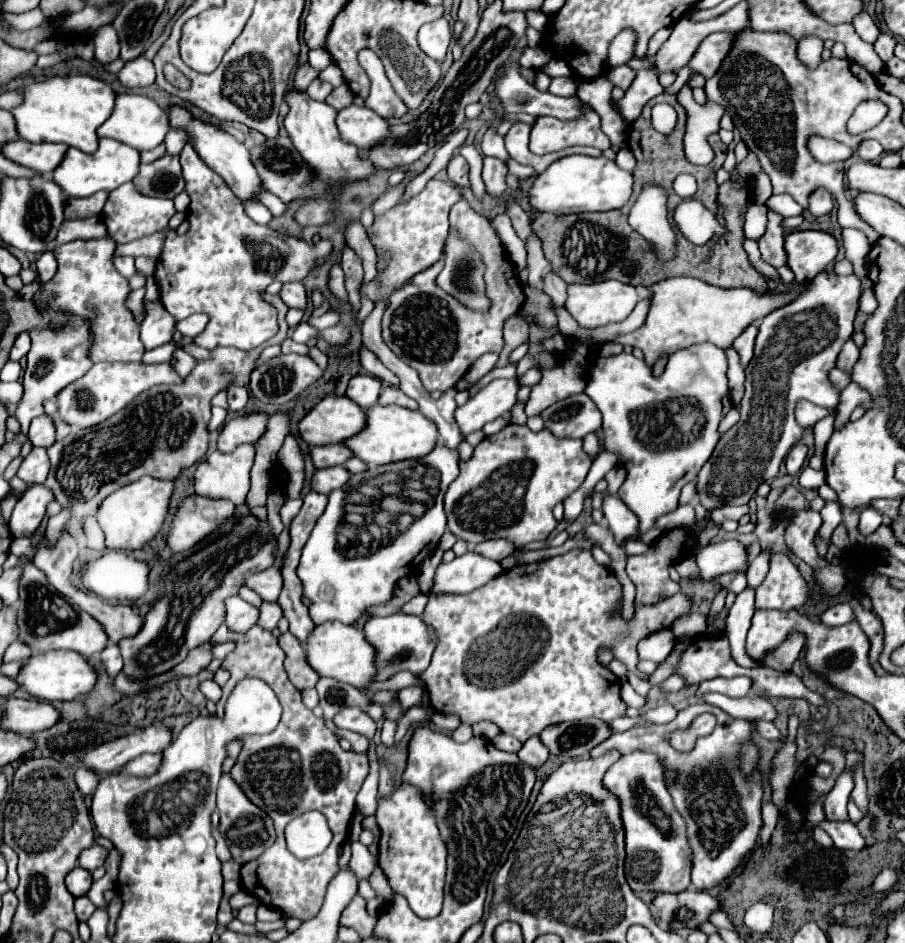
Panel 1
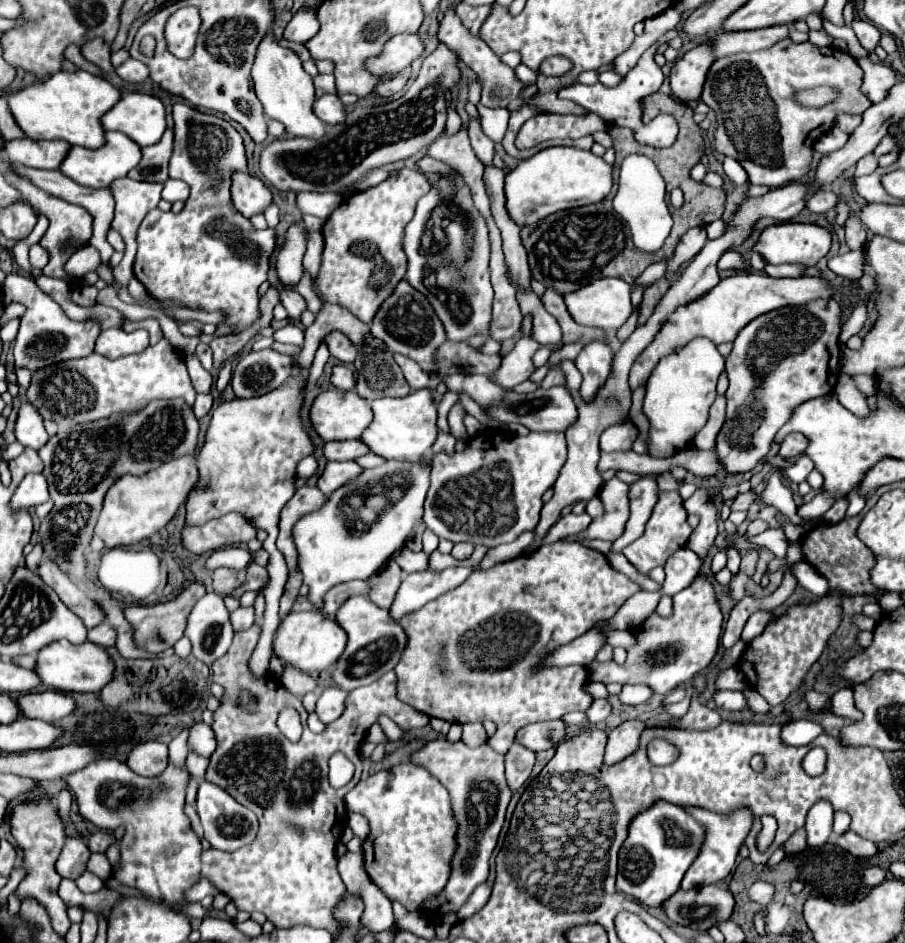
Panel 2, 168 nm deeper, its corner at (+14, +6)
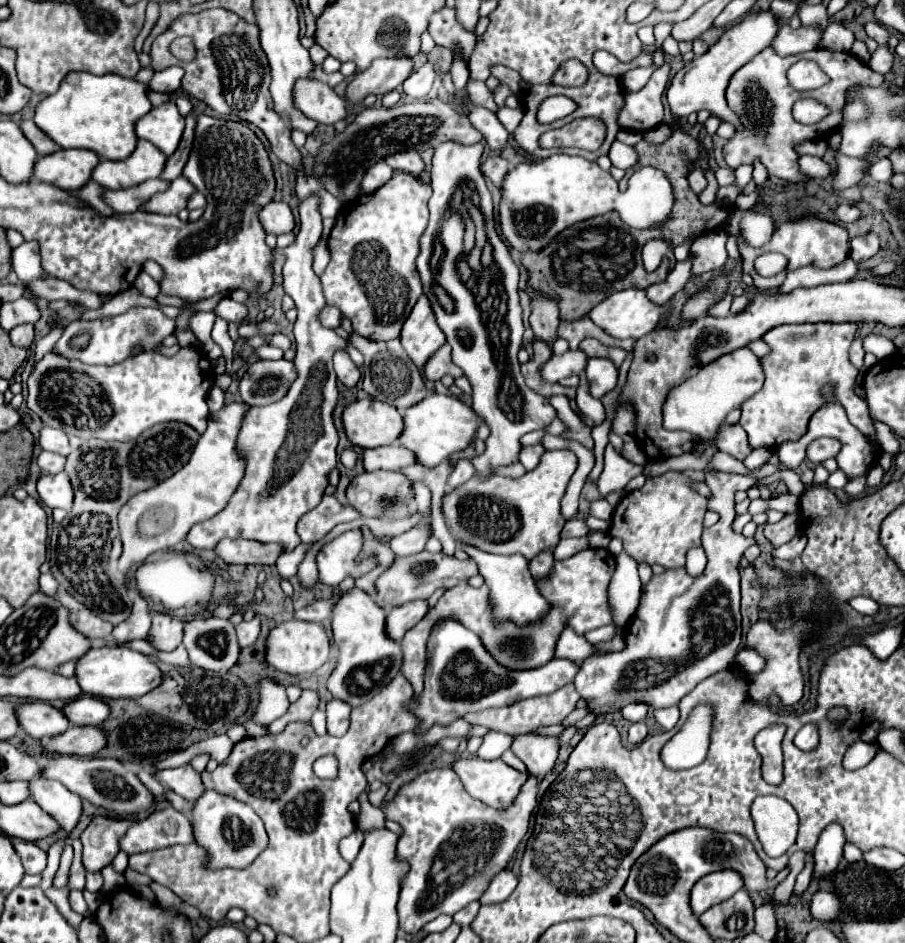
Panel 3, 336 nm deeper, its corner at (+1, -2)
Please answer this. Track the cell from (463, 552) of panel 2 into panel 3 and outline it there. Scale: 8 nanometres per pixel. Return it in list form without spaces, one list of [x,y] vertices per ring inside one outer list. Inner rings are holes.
[[[421,551],[421,553],[409,555],[409,557],[397,557],[393,567],[387,569],[377,579],[379,593],[377,593],[375,601],[381,607],[389,609],[389,607],[397,607],[407,601],[413,601],[413,599],[429,599],[435,589],[439,589],[439,587],[451,589],[455,583],[467,581],[473,575],[477,575],[477,567],[471,557],[465,561],[459,561],[455,557],[447,557],[445,553],[429,553],[429,551]]]

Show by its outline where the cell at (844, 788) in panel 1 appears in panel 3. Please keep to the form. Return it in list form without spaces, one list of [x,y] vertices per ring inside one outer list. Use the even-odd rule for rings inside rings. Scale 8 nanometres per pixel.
[[[831,823],[823,829],[819,835],[819,841],[813,851],[815,859],[815,871],[813,875],[819,879],[831,871],[837,869],[841,857],[843,857],[843,845],[845,845],[845,833],[839,823]]]

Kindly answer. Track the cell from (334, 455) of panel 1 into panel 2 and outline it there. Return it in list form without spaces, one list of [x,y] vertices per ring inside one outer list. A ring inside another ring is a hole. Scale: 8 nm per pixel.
[[[360,439],[354,441],[330,441],[324,445],[324,455],[332,461],[354,461],[362,455],[370,453],[370,449],[366,447],[366,443],[362,443]]]

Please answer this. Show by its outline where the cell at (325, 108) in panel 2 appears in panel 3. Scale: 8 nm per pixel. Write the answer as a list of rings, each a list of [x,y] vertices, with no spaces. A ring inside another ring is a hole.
[[[317,79],[295,85],[295,105],[319,125],[333,125],[347,117],[347,101]]]

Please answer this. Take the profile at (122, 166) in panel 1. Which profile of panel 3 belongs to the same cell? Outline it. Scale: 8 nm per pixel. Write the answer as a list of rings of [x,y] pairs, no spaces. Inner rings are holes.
[[[139,139],[135,151],[123,161],[105,161],[93,169],[91,179],[105,189],[123,189],[139,185],[161,173],[167,157],[149,141]]]

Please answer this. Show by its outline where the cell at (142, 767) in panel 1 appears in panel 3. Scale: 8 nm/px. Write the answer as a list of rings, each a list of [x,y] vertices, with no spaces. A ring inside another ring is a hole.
[[[181,765],[181,767],[173,767],[173,769],[155,771],[155,779],[159,783],[163,783],[165,787],[169,787],[171,791],[175,791],[177,795],[181,795],[183,799],[187,799],[187,801],[195,801],[203,793],[201,775],[191,765]]]

